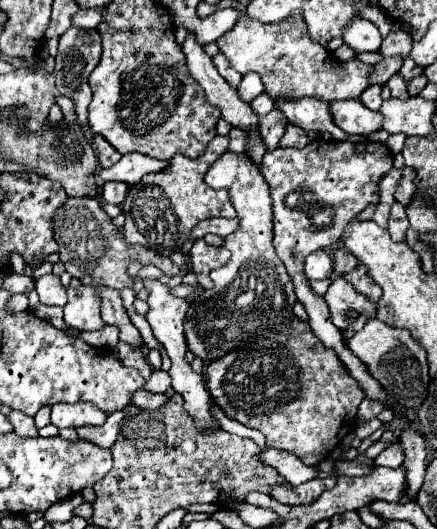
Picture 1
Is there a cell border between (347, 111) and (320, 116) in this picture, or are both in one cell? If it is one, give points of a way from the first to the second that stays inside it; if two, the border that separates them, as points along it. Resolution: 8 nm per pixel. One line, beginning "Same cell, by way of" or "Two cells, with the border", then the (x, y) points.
Two cells, with the border (330, 102), (331, 115), (333, 116), (335, 125), (337, 125), (337, 127), (340, 127), (343, 131), (345, 131), (345, 133), (351, 135), (366, 136)

